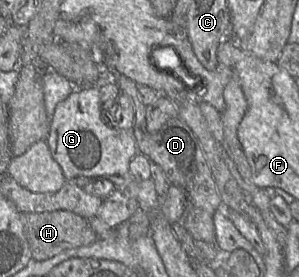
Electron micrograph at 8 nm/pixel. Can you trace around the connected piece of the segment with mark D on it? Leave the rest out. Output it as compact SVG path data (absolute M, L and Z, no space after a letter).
M103 54L98 55L99 59L114 75L114 82L118 85L121 93L128 95L133 102L135 122L132 130L136 138L138 151L162 169L171 185L183 189L186 194L186 209L178 222L183 225L195 241L202 240L215 244L216 235L213 216L222 201L199 139L179 116L165 123L157 133L149 133L146 129L146 106L140 99L138 85L133 80L109 67L105 63Z

